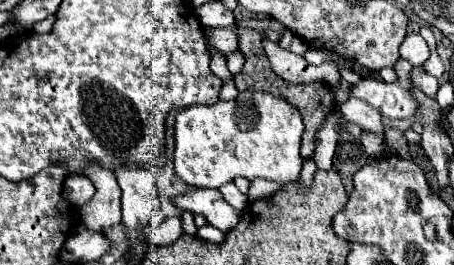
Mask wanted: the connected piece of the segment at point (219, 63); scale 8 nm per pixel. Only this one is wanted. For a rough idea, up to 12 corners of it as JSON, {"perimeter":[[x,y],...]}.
{"perimeter":[[212,50],[212,72],[224,82],[232,80],[232,72],[226,66],[226,58]]}

